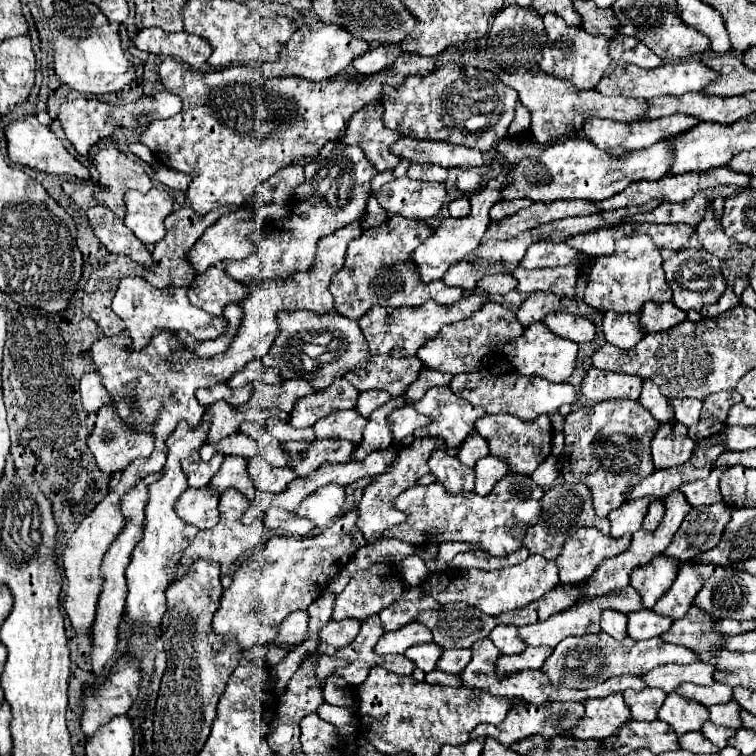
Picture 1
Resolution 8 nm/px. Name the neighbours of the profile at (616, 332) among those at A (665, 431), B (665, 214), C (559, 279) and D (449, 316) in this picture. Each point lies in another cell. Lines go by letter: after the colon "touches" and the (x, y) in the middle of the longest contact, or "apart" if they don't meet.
A: apart
B: apart
C: apart
D: apart

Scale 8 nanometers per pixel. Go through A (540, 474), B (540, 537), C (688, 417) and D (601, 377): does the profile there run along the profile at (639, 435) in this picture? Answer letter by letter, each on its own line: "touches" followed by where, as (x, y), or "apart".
A: touches (560, 466)
B: touches (588, 493)
C: apart
D: touches (613, 399)

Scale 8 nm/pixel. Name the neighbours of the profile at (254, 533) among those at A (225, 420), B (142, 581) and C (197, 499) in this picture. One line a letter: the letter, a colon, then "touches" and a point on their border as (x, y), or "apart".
A: apart
B: touches (181, 555)
C: touches (218, 517)

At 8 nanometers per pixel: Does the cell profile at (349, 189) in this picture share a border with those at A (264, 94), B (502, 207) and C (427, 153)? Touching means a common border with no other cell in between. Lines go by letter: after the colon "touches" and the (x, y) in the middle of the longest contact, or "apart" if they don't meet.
A: touches (323, 146)
B: apart
C: apart

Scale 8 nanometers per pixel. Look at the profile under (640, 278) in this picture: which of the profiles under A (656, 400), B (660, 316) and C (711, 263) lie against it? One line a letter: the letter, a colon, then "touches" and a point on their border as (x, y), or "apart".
A: apart
B: touches (655, 302)
C: touches (667, 281)

